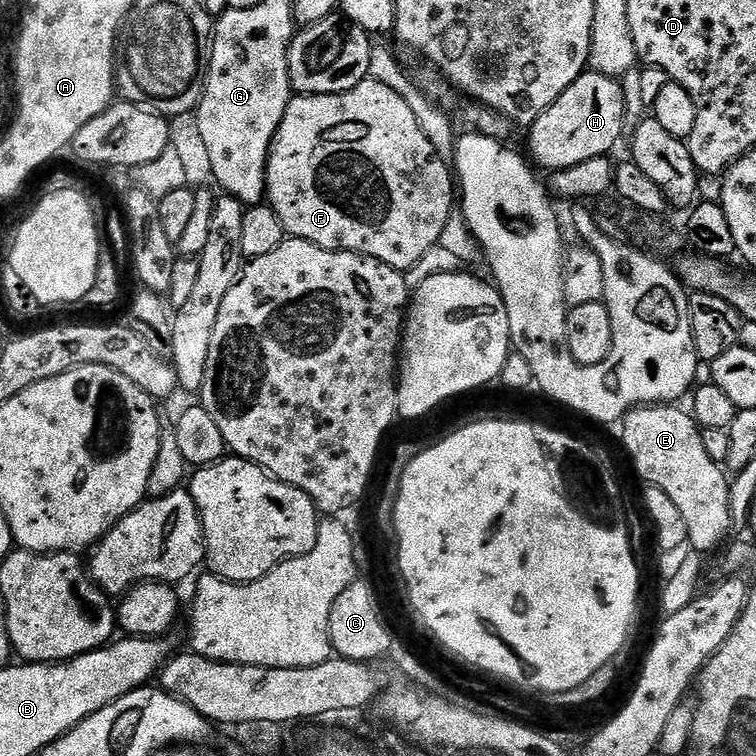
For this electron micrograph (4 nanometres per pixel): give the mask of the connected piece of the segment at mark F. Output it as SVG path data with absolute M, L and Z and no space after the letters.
M366 79L354 90L346 90L342 94L329 96L301 96L293 95L292 101L286 106L286 114L278 126L268 151L268 165L266 166L266 203L282 218L282 226L289 237L305 240L319 248L331 252L357 252L359 256L369 256L391 268L411 270L414 262L426 254L426 250L437 247L442 230L446 230L446 222L454 215L454 172L439 154L430 146L430 138L422 134L422 126L418 126L418 118L410 111L410 106L390 90L382 82Z

